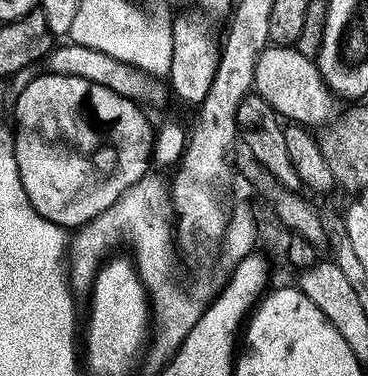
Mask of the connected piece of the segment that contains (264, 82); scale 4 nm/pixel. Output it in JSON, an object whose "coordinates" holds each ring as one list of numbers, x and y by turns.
{"coordinates":[[266,46,256,61,254,92,258,93,279,117,288,122,302,124,309,129,328,126,340,116,338,98,326,87,316,60,310,54,307,56,299,50,296,46]]}

